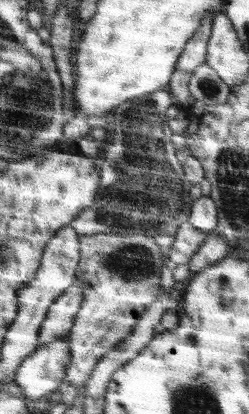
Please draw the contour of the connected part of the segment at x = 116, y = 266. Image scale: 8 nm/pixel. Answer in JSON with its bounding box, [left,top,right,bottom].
[66,233,163,387]

